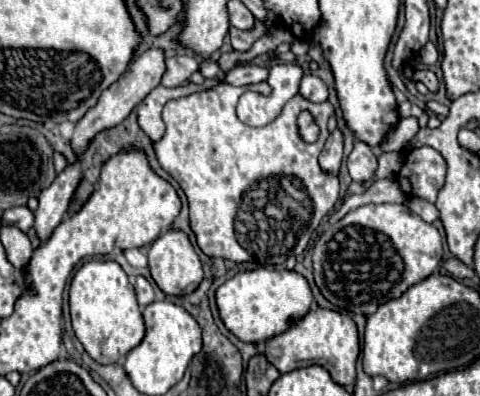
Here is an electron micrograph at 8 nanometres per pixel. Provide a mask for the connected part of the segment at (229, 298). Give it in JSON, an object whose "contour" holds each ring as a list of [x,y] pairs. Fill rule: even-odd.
{"contour":[[[259,267],[239,271],[227,279],[215,291],[215,301],[221,321],[235,337],[241,341],[259,343],[267,341],[267,337],[275,337],[275,333],[283,333],[283,329],[287,329],[287,317],[299,317],[299,313],[307,313],[313,293],[305,277],[295,271]]]}

